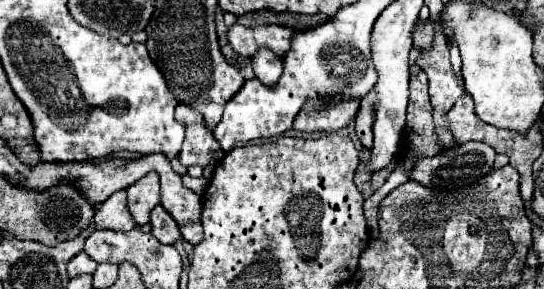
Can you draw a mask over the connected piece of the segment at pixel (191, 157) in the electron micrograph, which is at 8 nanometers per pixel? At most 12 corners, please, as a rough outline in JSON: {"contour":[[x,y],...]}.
{"contour":[[180,103],[176,119],[186,123],[178,155],[184,167],[218,163],[224,151],[202,113]]}

